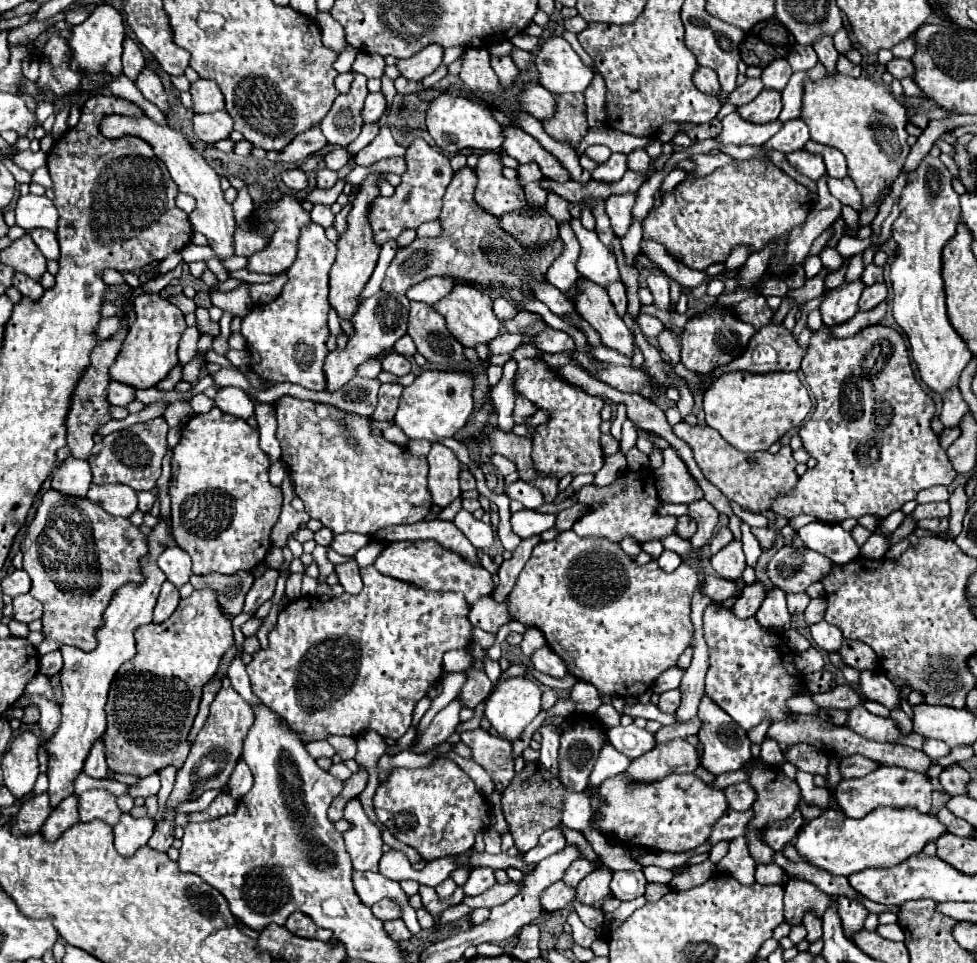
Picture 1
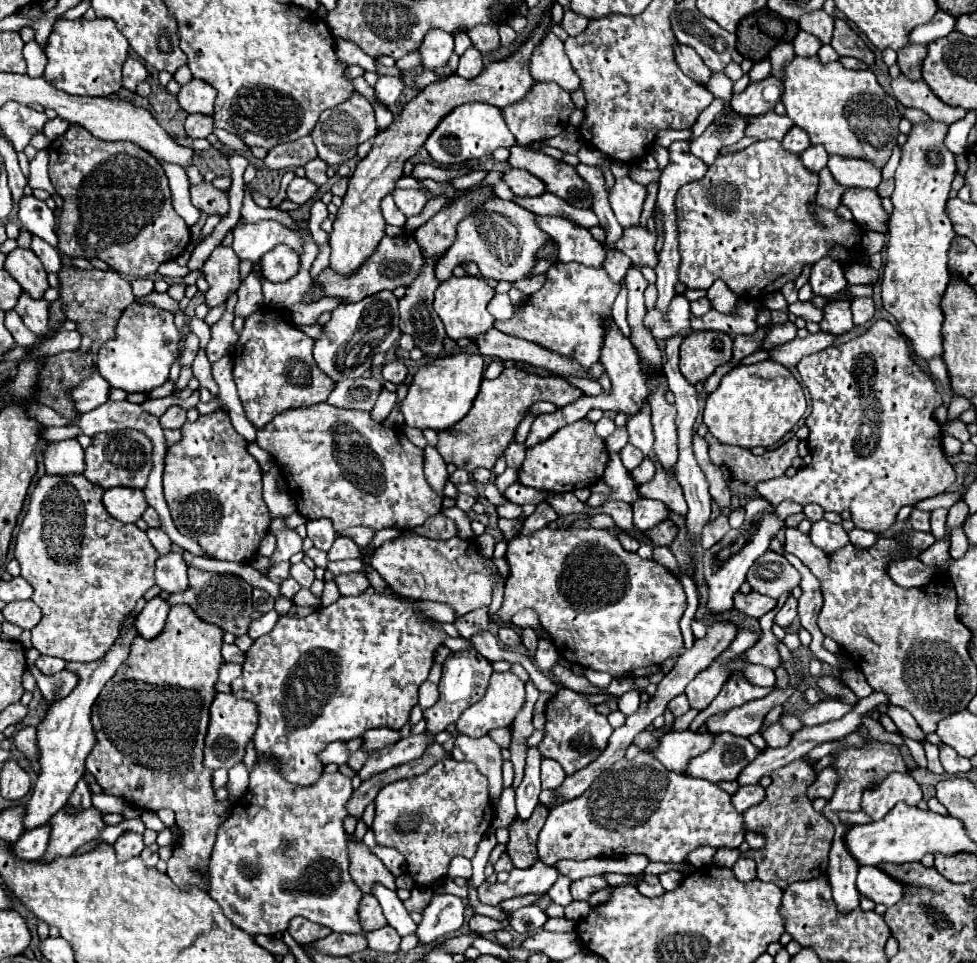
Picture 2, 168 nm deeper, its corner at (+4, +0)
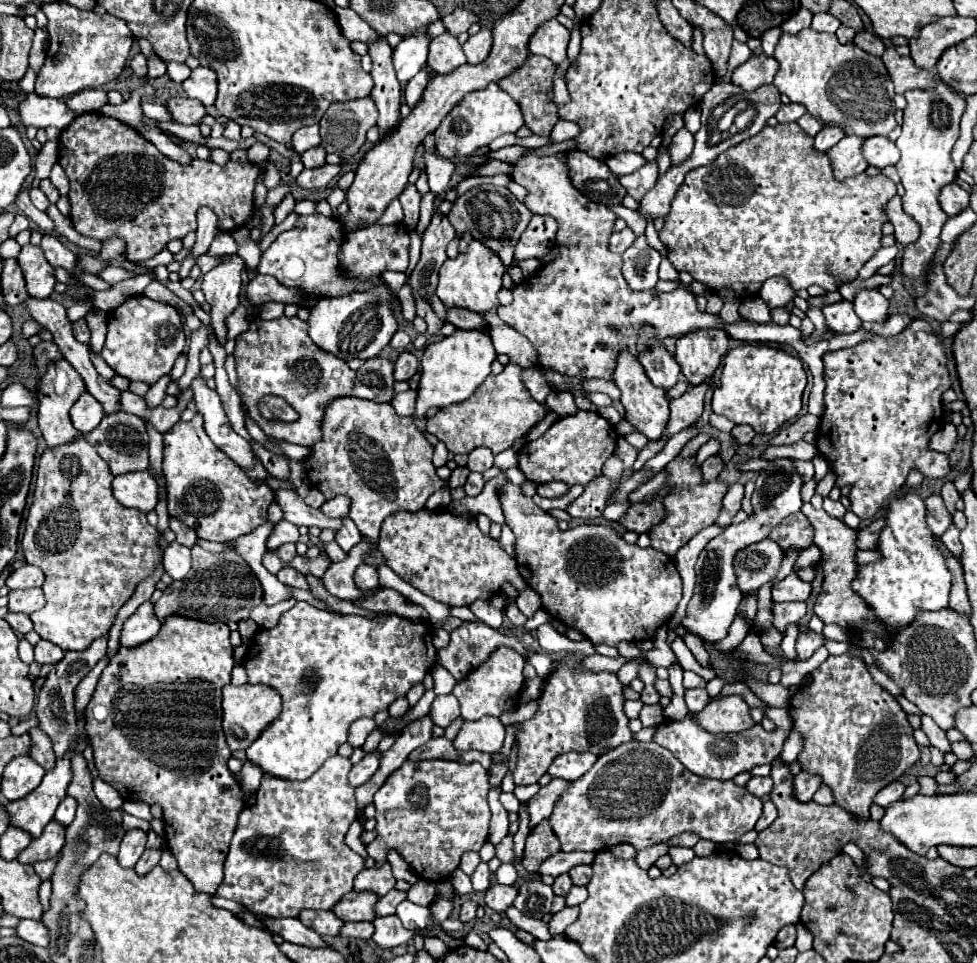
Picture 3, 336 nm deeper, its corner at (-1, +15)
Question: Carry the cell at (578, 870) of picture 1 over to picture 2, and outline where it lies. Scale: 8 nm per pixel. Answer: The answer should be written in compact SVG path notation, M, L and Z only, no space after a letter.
M560 876L556 880L556 884L548 890L548 896L554 904L560 904L560 906L568 906L572 902L572 896L570 896L570 878L568 876Z

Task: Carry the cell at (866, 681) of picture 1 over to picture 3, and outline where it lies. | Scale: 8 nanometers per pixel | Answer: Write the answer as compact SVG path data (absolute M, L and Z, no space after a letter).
M921 715L921 729L925 731L925 735L929 737L929 741L931 741L933 747L941 749L943 753L951 751L949 741L947 741L947 737L945 737L945 731L943 731L943 729L941 729L929 715Z

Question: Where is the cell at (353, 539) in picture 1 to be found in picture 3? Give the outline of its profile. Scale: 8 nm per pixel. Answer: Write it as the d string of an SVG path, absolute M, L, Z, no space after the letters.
M347 519L347 521L343 523L343 529L339 529L337 535L335 535L335 541L339 543L339 547L341 547L345 553L347 553L355 543L359 543L359 539L361 539L361 533L359 533L357 525L355 525L351 519Z

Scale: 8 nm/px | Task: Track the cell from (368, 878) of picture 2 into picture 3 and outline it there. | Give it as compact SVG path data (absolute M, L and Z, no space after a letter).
M375 865L375 867L363 869L355 877L355 891L359 891L359 889L371 889L373 893L379 893L379 897L383 897L393 887L395 887L395 877L391 873L391 865L383 865L383 867Z

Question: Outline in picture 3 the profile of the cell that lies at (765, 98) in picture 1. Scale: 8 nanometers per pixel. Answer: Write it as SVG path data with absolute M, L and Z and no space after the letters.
M803 29L803 33L797 35L783 33L773 57L751 55L747 63L735 69L731 79L733 85L751 93L761 85L773 83L793 103L805 105L823 125L839 127L845 135L889 135L897 127L893 81L879 57L865 53L853 43L839 43L831 33L819 33L813 29Z

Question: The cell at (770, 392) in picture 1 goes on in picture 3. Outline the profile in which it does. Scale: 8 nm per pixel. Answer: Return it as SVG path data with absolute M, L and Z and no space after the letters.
M741 345L727 353L723 371L721 371L721 385L713 391L713 413L731 419L735 425L751 425L755 433L773 433L785 421L791 421L801 411L801 395L807 385L807 375L803 363L789 355L783 349L773 349L769 345Z

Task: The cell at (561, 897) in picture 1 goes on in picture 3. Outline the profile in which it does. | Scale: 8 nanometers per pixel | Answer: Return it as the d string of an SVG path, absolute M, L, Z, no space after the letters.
M495 885L495 887L489 887L487 895L485 895L485 905L491 907L493 911L497 911L497 913L503 913L509 907L509 903L513 903L517 893L519 893L517 885Z

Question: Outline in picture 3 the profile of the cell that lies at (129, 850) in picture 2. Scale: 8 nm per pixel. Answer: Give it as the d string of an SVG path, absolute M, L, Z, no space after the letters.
M129 829L121 841L121 849L117 855L119 865L133 867L139 861L145 849L145 843L147 843L147 833L143 829Z

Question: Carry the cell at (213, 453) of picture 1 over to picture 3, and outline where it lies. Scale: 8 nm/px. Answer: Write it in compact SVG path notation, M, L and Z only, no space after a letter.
M195 413L195 417L187 423L179 421L171 433L163 437L163 475L167 481L167 501L169 515L175 515L185 525L189 525L201 539L207 541L231 541L245 533L251 533L259 525L267 521L267 507L273 503L273 491L267 483L257 483L249 479L247 471L235 461L231 461L205 433L203 415Z

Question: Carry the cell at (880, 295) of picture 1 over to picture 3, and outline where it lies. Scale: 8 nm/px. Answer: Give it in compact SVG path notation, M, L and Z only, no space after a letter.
M861 289L855 295L853 305L861 321L883 321L887 317L889 301L877 289Z

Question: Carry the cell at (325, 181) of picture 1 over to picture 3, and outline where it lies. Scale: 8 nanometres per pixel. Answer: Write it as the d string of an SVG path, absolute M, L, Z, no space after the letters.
M319 145L319 147L313 147L313 149L307 149L303 155L301 155L301 161L305 167L313 169L313 167L323 167L325 165L325 149Z

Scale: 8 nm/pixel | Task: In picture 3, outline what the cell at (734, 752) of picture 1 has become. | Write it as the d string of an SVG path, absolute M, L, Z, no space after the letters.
M691 713L683 721L665 721L655 733L655 741L661 747L669 749L691 773L721 781L733 779L737 773L751 771L755 765L771 763L775 757L779 757L785 739L787 731L775 729L773 733L769 733L761 725L753 725L751 729L745 729L741 733L711 735L705 729L697 727L695 721L691 721Z

